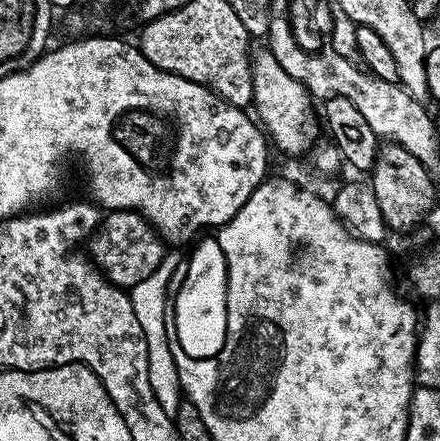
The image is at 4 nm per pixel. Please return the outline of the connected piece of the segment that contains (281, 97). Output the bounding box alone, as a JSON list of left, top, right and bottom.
[250,48,320,155]

